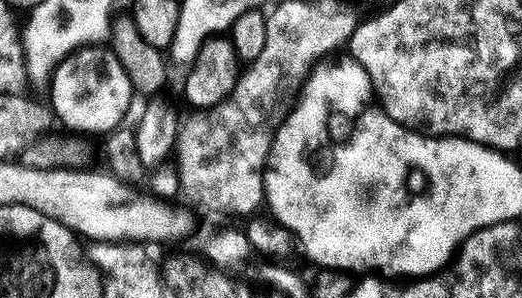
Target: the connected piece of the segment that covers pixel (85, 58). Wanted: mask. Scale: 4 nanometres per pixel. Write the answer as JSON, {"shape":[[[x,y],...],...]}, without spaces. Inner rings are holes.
{"shape":[[[102,45],[84,47],[69,55],[54,72],[48,87],[50,101],[54,105],[53,114],[64,126],[71,127],[74,133],[114,131],[125,120],[122,118],[130,107],[130,98],[136,95],[128,81],[128,73],[124,73],[124,65],[120,65],[113,51]]]}

